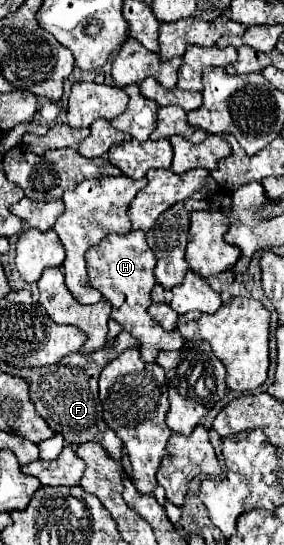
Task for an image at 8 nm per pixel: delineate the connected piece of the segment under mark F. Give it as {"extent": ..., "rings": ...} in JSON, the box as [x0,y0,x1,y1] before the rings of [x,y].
{"extent":[16,332,134,464],"rings":[[[120,332],[114,346],[96,350],[94,354],[68,354],[60,362],[44,366],[44,368],[22,368],[16,374],[26,380],[30,386],[30,400],[36,406],[38,414],[44,418],[44,422],[54,430],[64,436],[66,442],[70,444],[82,444],[88,440],[98,440],[120,464],[120,450],[122,442],[116,438],[116,434],[106,426],[102,420],[102,406],[98,398],[98,376],[102,368],[116,358],[120,352],[126,348],[134,346],[134,338],[126,332]]]}

